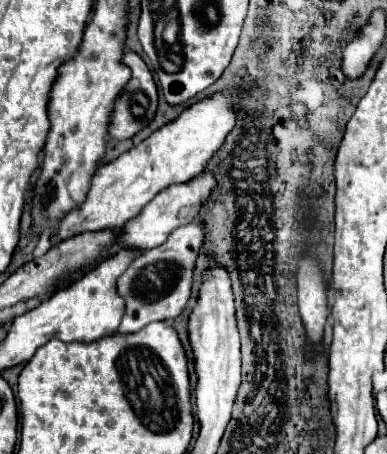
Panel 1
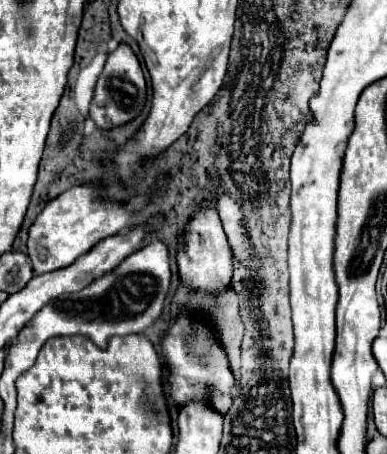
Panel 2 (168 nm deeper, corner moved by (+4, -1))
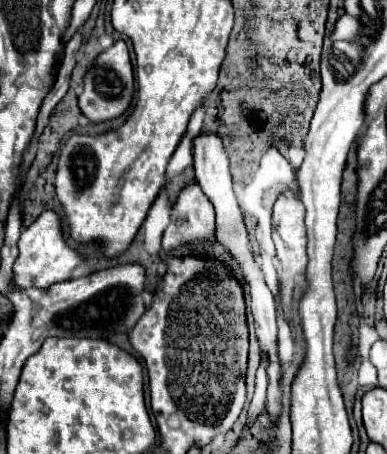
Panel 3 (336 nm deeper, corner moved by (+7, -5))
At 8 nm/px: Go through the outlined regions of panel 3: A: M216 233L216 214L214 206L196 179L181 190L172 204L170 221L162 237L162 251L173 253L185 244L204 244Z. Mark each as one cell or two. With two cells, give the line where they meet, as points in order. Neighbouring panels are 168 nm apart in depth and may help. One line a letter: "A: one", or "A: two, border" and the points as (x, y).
A: one

